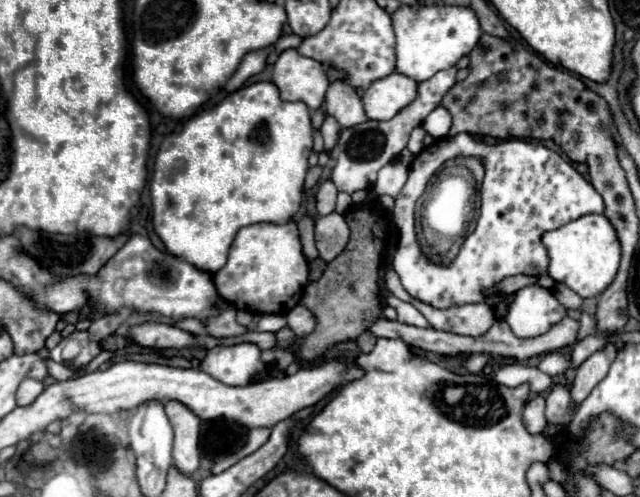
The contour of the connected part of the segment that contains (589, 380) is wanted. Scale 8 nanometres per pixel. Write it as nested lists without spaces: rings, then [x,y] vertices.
[[[607,343],[603,349],[595,351],[579,369],[577,377],[571,387],[571,405],[577,409],[579,403],[591,393],[591,389],[607,375],[607,369],[611,367],[611,361],[615,359],[615,345]]]

